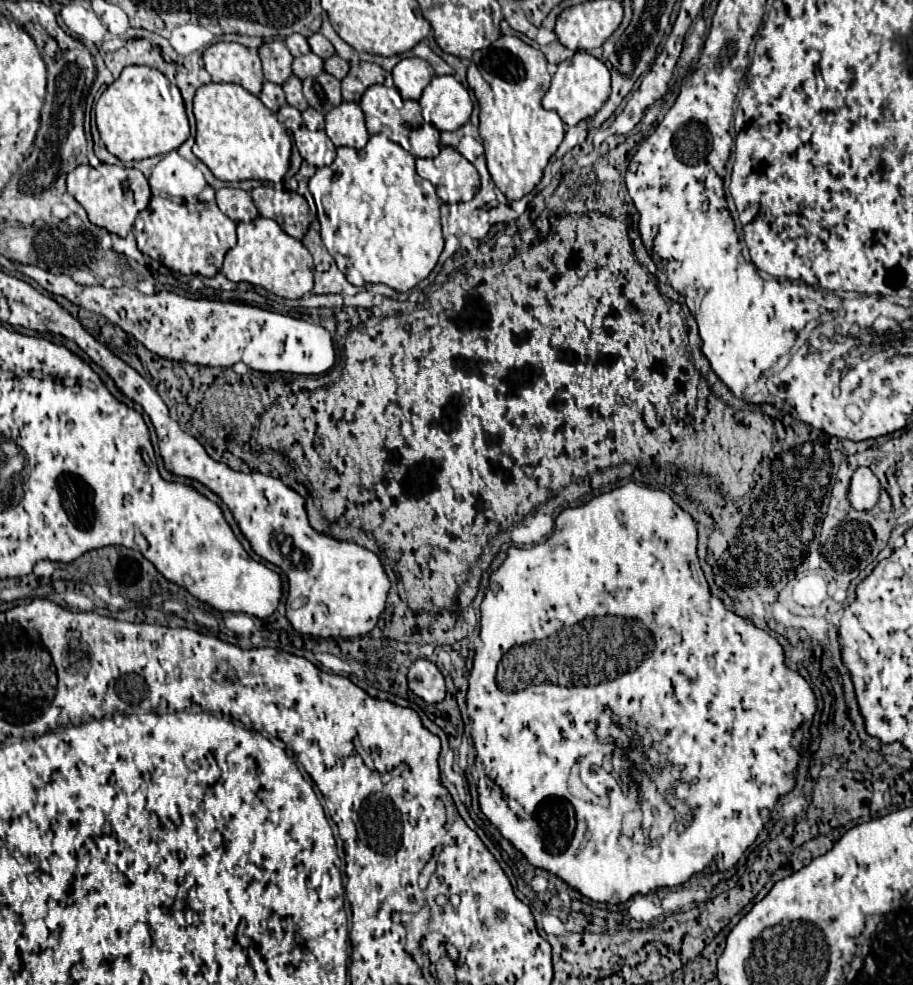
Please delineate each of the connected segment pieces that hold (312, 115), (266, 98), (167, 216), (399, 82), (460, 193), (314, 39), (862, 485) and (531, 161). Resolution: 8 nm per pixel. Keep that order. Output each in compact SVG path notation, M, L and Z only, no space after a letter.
M309 107L309 109L303 111L303 121L305 121L305 125L311 131L317 131L317 129L323 129L325 127L325 117L319 111L315 111L313 107Z
M269 81L263 83L263 91L261 91L259 99L271 111L277 111L277 109L281 109L285 105L285 93L283 93L283 89L279 85L275 85L275 83L269 83Z
M153 197L147 209L136 216L133 235L143 255L161 261L171 271L203 277L213 277L221 269L225 253L237 243L235 221L221 213L215 203L177 205L163 197Z
M405 57L393 67L393 83L403 99L419 99L429 81L429 65L419 57Z
M441 147L441 153L433 159L417 159L417 173L431 181L437 189L437 195L445 203L459 203L459 201L471 201L473 195L479 189L479 173L477 169L453 147Z
M315 33L315 35L309 37L309 47L311 47L311 51L313 51L315 55L319 55L321 59L329 59L331 55L335 55L333 45L331 45L329 39L323 37L321 33Z
M859 467L849 481L847 501L855 511L869 511L879 501L881 483L869 467Z
M501 35L491 47L487 47L481 53L481 65L477 65L481 77L491 85L491 95L477 99L480 113L479 135L483 139L483 147L485 147L485 157L487 157L487 169L489 175L493 179L493 183L503 191L503 195L507 199L521 199L527 193L531 193L535 189L535 185L541 181L543 177L543 169L549 163L549 157L557 151L557 147L563 141L565 135L565 125L559 119L559 115L555 111L547 111L541 105L541 99L545 95L545 87L543 83L551 81L551 75L547 73L547 59L541 51L533 49L531 45L527 45L525 41L521 41L515 35Z

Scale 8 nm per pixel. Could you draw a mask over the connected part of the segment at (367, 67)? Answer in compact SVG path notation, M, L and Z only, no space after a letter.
M357 63L343 79L343 101L359 103L367 87L385 81L385 71L375 63Z

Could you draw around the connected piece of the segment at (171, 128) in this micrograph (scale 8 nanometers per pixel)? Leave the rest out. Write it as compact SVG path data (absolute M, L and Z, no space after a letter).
M125 67L101 93L95 105L95 123L107 151L121 161L137 161L179 149L189 137L185 105L176 85L153 67Z

